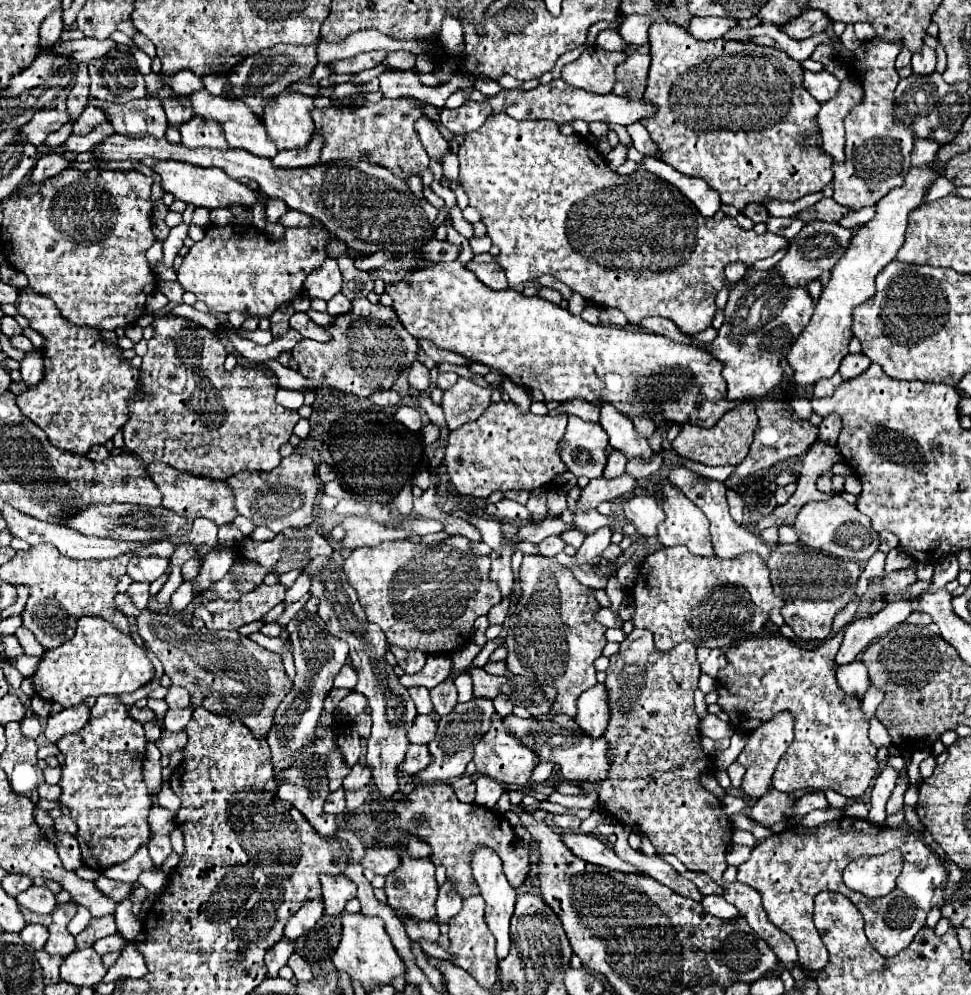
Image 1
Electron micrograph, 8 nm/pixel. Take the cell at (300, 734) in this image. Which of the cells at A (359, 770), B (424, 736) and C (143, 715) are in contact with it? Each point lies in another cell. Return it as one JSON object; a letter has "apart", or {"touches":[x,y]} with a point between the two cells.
{"A":"apart","B":"apart","C":"apart"}

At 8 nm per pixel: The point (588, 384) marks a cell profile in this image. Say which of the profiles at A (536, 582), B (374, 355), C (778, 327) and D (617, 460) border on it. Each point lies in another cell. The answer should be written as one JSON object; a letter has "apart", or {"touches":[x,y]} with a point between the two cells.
{"A":"apart","B":{"touches":[403,324]},"C":{"touches":[722,374]},"D":"apart"}

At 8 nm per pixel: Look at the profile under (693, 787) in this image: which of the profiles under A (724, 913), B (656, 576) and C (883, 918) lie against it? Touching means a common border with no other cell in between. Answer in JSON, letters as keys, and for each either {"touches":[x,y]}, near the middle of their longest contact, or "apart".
{"A":{"touches":[732,905]},"B":{"touches":[655,643]},"C":{"touches":[771,922]}}

